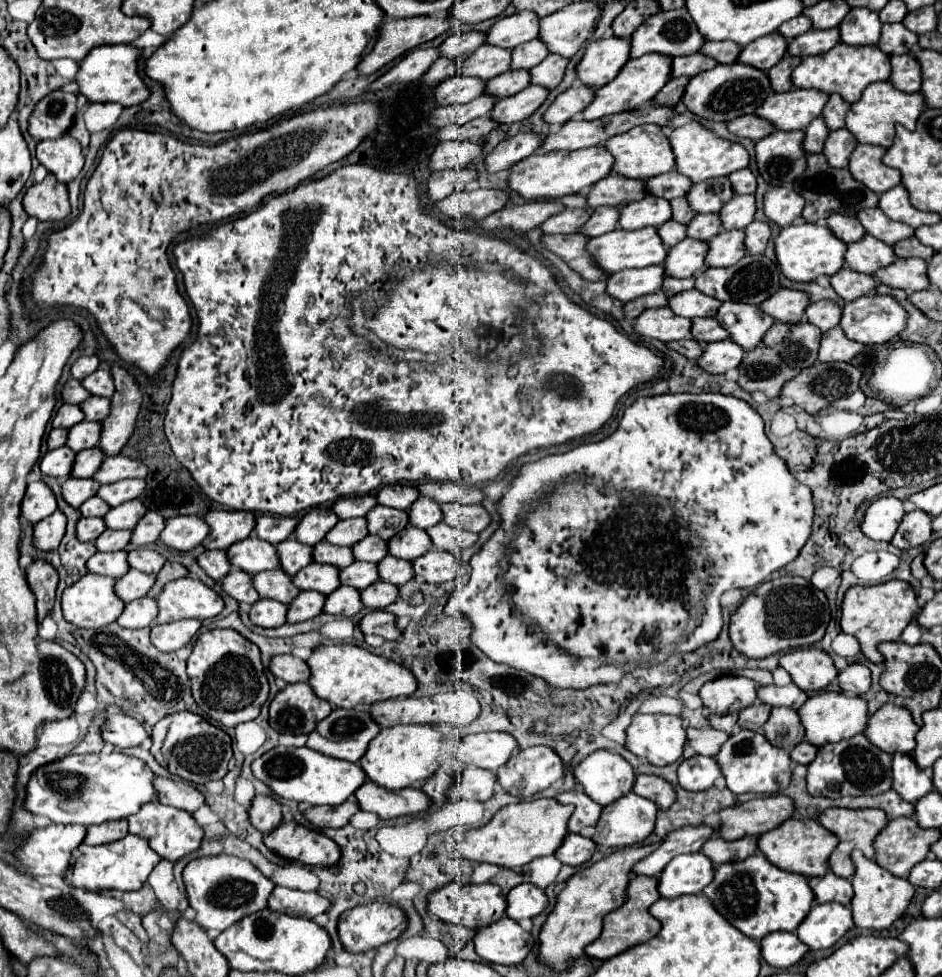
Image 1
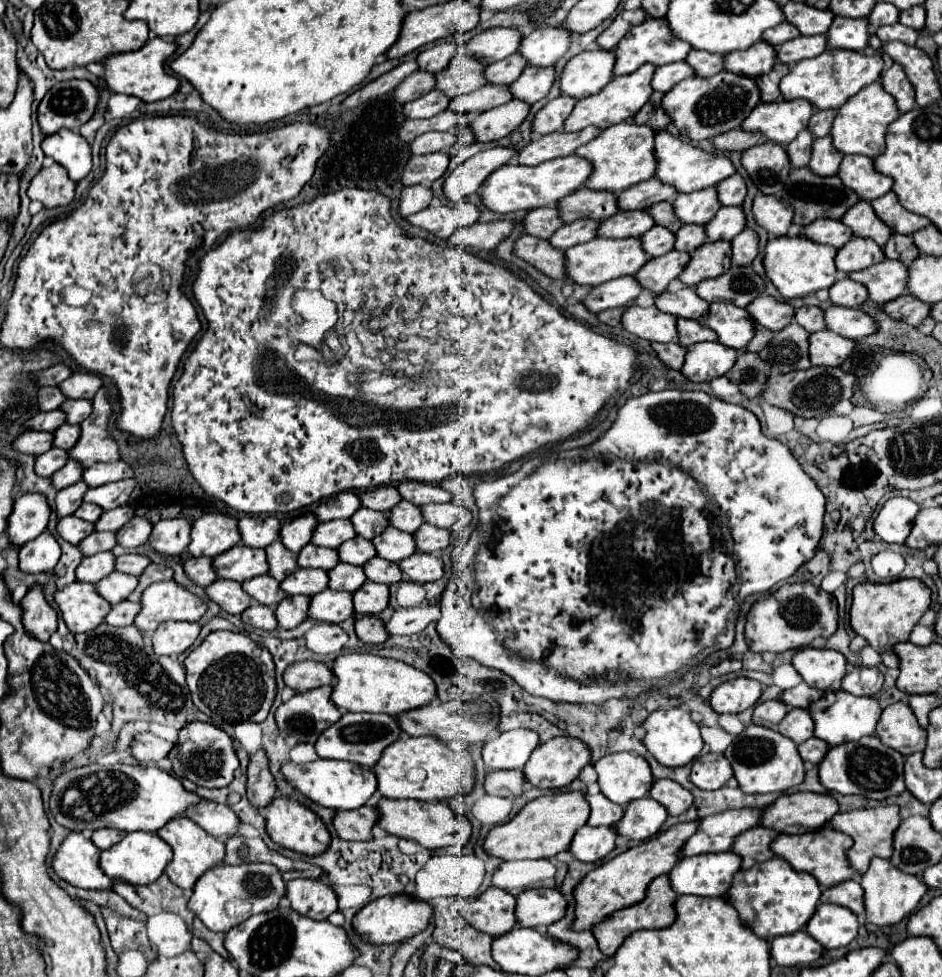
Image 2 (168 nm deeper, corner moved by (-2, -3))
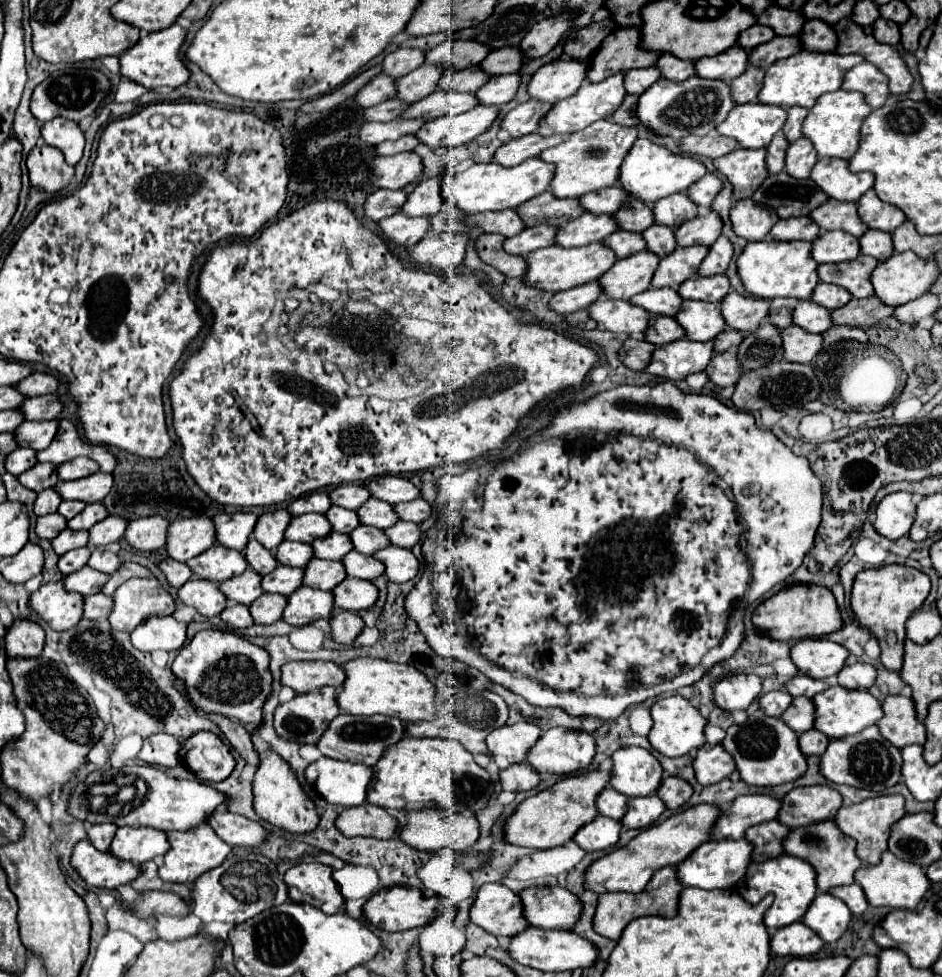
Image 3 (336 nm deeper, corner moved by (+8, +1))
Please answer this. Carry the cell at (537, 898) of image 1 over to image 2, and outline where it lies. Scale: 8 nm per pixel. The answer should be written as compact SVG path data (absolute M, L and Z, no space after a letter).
M525 889L517 897L515 917L521 927L549 927L567 911L567 901L557 889Z

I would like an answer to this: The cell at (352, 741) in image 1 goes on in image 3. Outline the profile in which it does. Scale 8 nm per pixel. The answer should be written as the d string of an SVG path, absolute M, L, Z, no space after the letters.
M341 713L329 723L325 733L321 735L321 739L317 741L317 749L331 759L343 759L343 761L363 763L373 767L383 755L383 751L389 745L397 743L403 735L405 735L405 727L401 721L397 721L397 717L353 717Z

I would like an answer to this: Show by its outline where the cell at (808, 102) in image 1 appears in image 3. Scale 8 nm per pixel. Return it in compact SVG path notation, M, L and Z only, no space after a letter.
M743 103L729 111L729 117L717 125L717 133L737 139L745 149L767 147L787 121L787 109L765 103Z

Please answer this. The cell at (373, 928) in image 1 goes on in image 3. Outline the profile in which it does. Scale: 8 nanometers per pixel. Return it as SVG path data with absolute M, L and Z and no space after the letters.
M417 887L379 889L365 905L365 919L383 931L423 927L435 917L437 897L427 897Z

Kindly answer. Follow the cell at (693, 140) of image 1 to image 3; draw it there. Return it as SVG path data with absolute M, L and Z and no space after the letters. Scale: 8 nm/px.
M637 139L637 145L629 151L629 157L625 157L621 165L621 187L625 191L637 197L641 197L645 203L655 203L663 197L669 197L679 191L687 191L693 183L697 183L707 173L705 165L691 155L675 155L667 147L655 145L649 139Z

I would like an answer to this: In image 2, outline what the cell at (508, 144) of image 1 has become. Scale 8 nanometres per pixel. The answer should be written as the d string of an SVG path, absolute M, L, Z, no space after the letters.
M495 147L495 149L487 149L487 151L473 155L445 179L441 187L443 197L451 203L465 201L471 193L479 191L479 185L485 181L489 173L509 163L509 159L515 155L517 151L509 147Z

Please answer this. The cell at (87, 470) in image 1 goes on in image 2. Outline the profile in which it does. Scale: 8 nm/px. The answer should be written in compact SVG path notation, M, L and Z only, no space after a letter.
M67 461L67 465L63 465L63 469L59 469L59 473L55 473L55 477L51 477L51 483L57 491L65 489L65 487L69 487L81 479L81 471L83 471L81 463Z

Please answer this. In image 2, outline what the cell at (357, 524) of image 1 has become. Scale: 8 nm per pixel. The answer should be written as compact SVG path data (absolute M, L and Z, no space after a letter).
M337 519L337 521L325 521L319 523L315 527L315 533L311 537L313 545L321 545L321 547L331 547L337 549L341 543L353 539L357 533L351 525L349 519Z

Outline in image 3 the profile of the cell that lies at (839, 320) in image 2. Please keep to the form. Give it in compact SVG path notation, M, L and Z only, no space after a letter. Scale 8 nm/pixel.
M799 301L793 309L793 321L809 333L825 333L833 325L831 311L813 301Z

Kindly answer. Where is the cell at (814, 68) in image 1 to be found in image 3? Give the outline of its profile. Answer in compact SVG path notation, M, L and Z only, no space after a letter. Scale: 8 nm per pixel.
M801 49L799 53L795 53L795 55L787 57L787 59L781 59L781 61L773 63L767 69L763 89L759 93L759 101L767 103L767 105L781 105L781 107L801 105L801 107L811 109L823 93L841 89L847 71L853 69L855 65L863 63L863 61L865 61L865 57L861 57L857 53L841 55L841 53L835 53L835 51L817 53L817 51Z

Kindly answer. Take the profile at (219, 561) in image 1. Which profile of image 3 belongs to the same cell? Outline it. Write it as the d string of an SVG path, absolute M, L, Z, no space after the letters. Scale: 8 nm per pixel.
M165 559L159 563L159 569L165 573L167 581L173 585L173 587L183 587L191 577L193 577L193 571L187 563L179 563L179 561L173 561L173 559Z

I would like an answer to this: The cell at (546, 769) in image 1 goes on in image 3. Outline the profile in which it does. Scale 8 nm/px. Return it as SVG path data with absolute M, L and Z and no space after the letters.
M553 727L537 739L527 753L527 763L537 773L571 775L587 769L595 755L595 739L583 731Z

